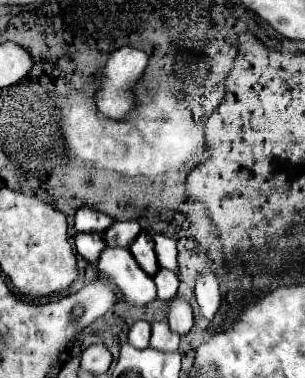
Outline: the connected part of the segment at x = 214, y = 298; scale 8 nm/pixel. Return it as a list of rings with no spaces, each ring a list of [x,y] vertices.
[[[205,268],[199,276],[197,276],[197,286],[195,286],[195,298],[197,304],[201,308],[201,316],[205,316],[207,320],[213,320],[219,302],[221,302],[221,294],[219,294],[219,280],[215,276],[213,270]]]

